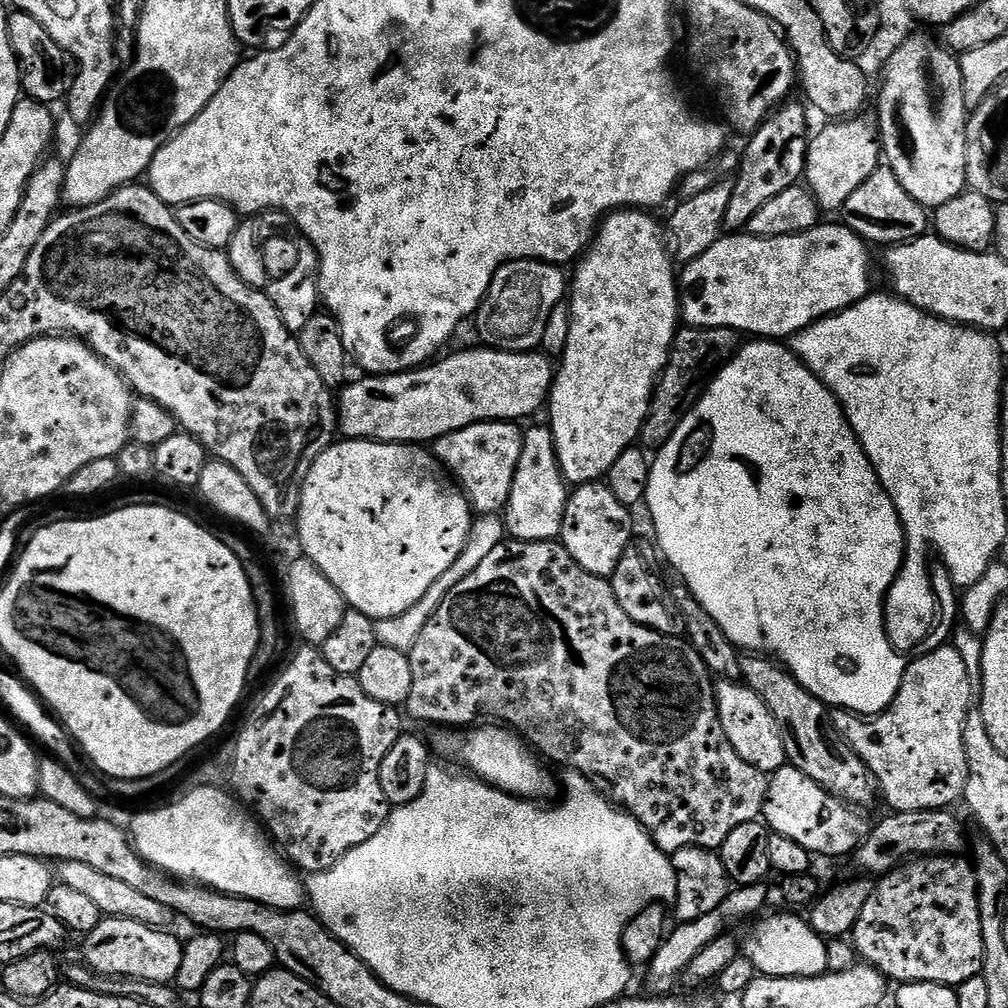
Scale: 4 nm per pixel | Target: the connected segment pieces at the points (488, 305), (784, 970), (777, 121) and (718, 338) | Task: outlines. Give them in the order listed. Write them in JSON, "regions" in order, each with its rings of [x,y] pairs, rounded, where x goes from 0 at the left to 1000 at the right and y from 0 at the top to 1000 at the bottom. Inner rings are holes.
{"regions":[[[[508,258],[498,263],[486,280],[486,288],[476,301],[476,309],[470,314],[472,325],[481,342],[495,345],[497,349],[526,349],[535,346],[542,331],[542,318],[550,312],[550,304],[554,304],[562,294],[562,274],[551,262],[539,262],[537,258]]],[[[794,907],[762,909],[736,929],[736,946],[756,968],[815,968],[819,958],[819,933]]],[[[786,102],[775,103],[741,136],[742,144],[734,159],[734,172],[730,179],[725,180],[726,191],[718,213],[718,226],[723,231],[730,232],[741,227],[744,216],[748,216],[748,212],[752,212],[760,200],[772,196],[776,188],[784,188],[795,182],[804,130],[802,131],[802,115],[798,112],[799,104]]],[[[679,323],[672,328],[667,340],[667,350],[663,352],[663,360],[651,378],[651,384],[647,386],[647,398],[635,428],[634,439],[640,445],[654,446],[661,438],[665,438],[669,427],[673,427],[679,412],[694,396],[696,382],[711,368],[710,357],[714,357],[713,359],[725,357],[735,341],[735,330],[726,325],[692,326]]]]}

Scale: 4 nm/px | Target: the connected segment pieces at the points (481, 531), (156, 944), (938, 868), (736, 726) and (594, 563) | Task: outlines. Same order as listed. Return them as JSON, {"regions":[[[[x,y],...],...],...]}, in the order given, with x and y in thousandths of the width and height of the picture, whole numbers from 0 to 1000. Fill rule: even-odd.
{"regions":[[[[473,511],[469,515],[468,525],[462,534],[462,542],[458,546],[458,550],[454,550],[454,554],[450,554],[450,562],[446,562],[446,565],[442,565],[442,569],[438,569],[438,573],[435,573],[435,577],[431,577],[431,581],[427,581],[427,585],[423,585],[423,589],[419,589],[419,593],[415,593],[415,597],[411,597],[411,601],[407,601],[407,605],[403,605],[403,609],[395,609],[391,613],[379,613],[373,616],[374,640],[404,648],[408,647],[411,637],[415,637],[415,629],[419,629],[419,621],[423,621],[423,617],[427,617],[431,605],[435,605],[435,601],[438,601],[438,597],[442,597],[442,589],[446,589],[446,585],[450,585],[450,581],[454,581],[454,577],[458,577],[458,573],[470,569],[470,565],[474,565],[474,561],[489,548],[490,542],[499,540],[501,535],[502,525],[500,517],[495,511]]],[[[108,909],[100,912],[99,917],[82,930],[82,955],[96,969],[123,969],[144,972],[145,975],[170,977],[177,966],[177,958],[181,958],[183,937],[177,930],[163,924],[125,911]]],[[[914,849],[888,861],[859,891],[859,899],[845,920],[843,936],[856,955],[893,976],[931,974],[947,978],[973,967],[974,911],[963,856],[952,849]]],[[[714,675],[709,685],[710,707],[724,740],[728,740],[728,744],[732,744],[732,748],[744,756],[744,760],[759,768],[779,761],[782,749],[778,739],[778,725],[772,720],[768,708],[764,708],[760,696],[756,696],[756,692],[752,692],[752,688],[748,688],[748,685],[744,685],[737,677]]],[[[602,479],[576,480],[566,485],[560,517],[554,536],[560,544],[581,565],[590,571],[606,573],[621,542],[629,534],[627,528],[628,509],[604,486]]]]}

